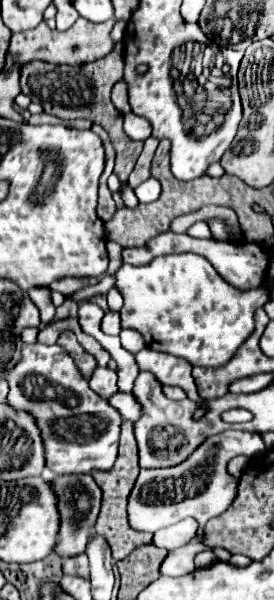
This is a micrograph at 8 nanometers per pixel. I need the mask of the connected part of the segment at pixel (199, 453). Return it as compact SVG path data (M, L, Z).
M224 431L208 437L198 449L192 451L188 459L174 467L142 469L128 499L130 525L136 527L136 531L156 533L158 529L174 525L186 517L194 517L200 525L206 525L206 521L212 517L222 515L236 499L238 487L238 481L228 473L226 465L242 451L258 451L256 435L248 431Z

